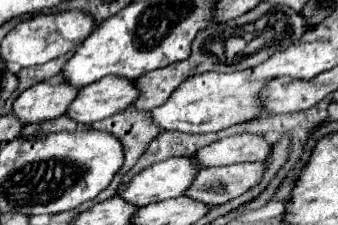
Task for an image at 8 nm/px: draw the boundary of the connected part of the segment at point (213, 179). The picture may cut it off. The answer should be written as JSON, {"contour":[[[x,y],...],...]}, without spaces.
{"contour":[[[246,162],[246,164],[232,164],[232,166],[218,166],[218,168],[204,168],[186,196],[200,200],[204,204],[226,204],[232,198],[242,196],[246,190],[260,184],[264,178],[268,164],[266,162]]]}

